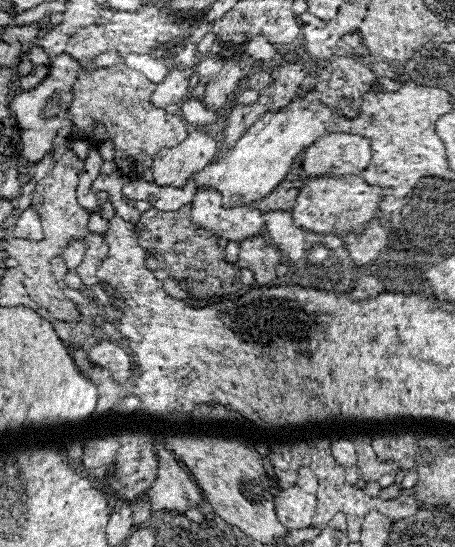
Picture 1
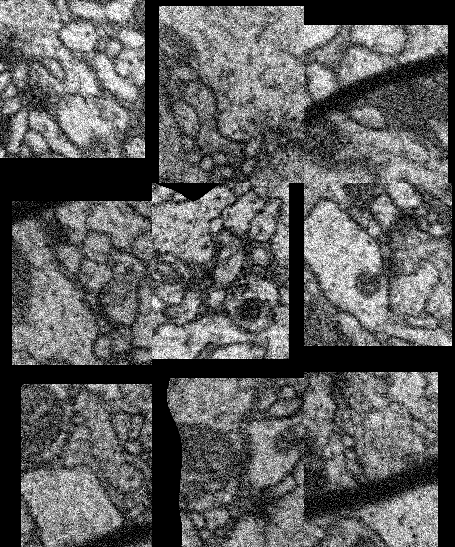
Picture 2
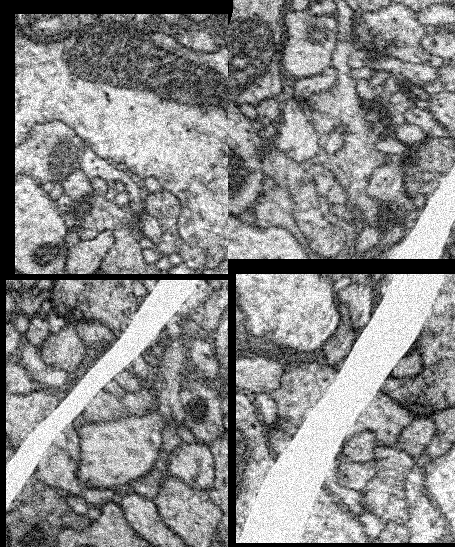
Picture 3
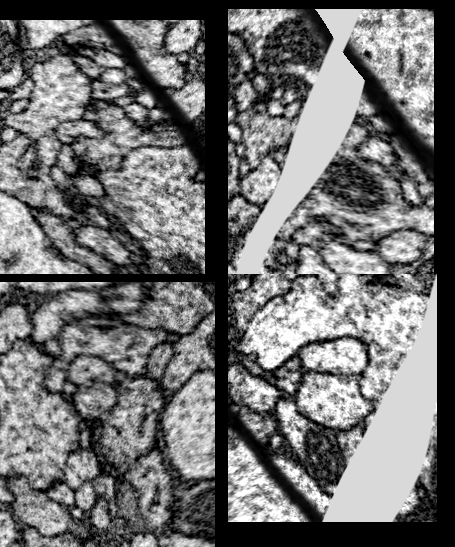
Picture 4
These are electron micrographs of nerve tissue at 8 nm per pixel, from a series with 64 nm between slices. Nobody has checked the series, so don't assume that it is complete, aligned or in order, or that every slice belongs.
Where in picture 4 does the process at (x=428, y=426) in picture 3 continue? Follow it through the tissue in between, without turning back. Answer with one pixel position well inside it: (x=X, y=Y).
(x=159, y=360)

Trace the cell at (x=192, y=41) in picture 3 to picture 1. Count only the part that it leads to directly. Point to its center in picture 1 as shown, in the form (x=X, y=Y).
(x=365, y=288)

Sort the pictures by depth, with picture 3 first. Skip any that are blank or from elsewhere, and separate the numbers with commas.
3, 2, 1, 4

